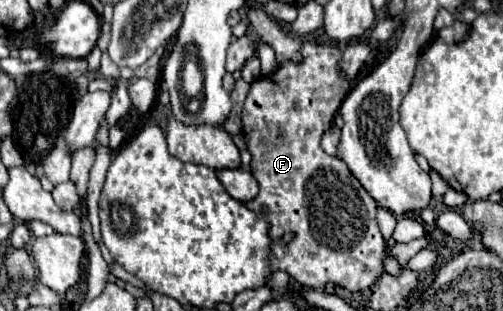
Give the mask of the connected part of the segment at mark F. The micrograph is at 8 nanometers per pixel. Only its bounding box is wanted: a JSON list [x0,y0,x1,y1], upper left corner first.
[241,42,385,292]

